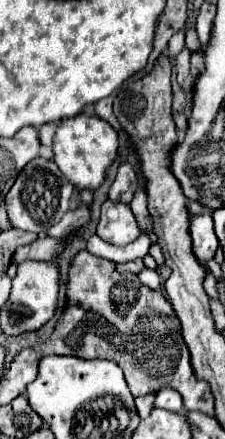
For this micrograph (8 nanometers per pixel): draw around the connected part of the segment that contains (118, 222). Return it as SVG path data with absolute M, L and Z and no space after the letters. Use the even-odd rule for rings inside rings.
M105 201L101 205L101 219L99 219L99 237L111 245L129 245L141 235L135 215L131 213L129 205Z

